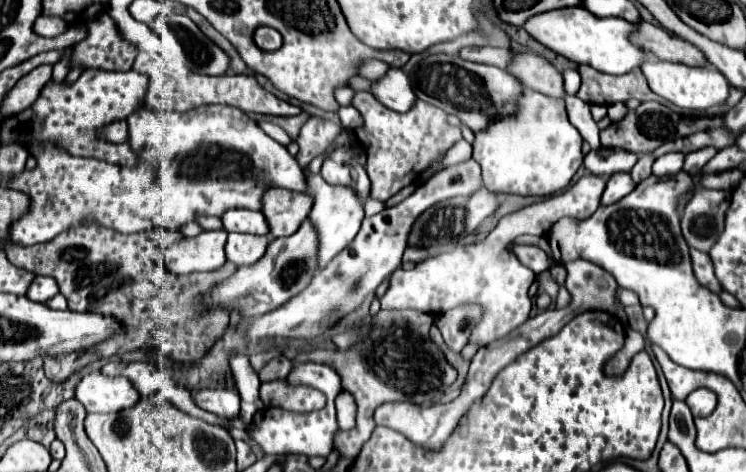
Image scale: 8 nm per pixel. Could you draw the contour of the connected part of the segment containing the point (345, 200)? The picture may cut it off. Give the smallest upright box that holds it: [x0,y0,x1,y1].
[307,175,363,269]

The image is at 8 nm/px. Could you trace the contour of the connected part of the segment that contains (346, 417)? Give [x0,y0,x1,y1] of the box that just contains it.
[335,391,357,429]

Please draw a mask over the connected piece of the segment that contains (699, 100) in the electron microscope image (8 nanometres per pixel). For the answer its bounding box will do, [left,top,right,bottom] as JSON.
[641,61,729,111]

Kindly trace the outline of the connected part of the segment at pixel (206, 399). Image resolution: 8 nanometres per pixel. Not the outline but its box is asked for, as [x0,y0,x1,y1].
[193,389,239,421]

